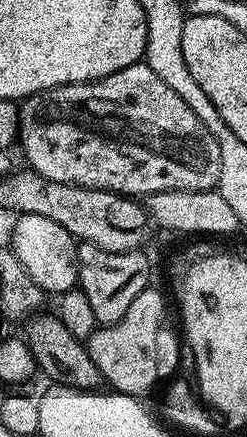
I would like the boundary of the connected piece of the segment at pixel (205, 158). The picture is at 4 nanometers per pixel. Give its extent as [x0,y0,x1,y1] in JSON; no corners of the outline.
[16,62,220,197]

